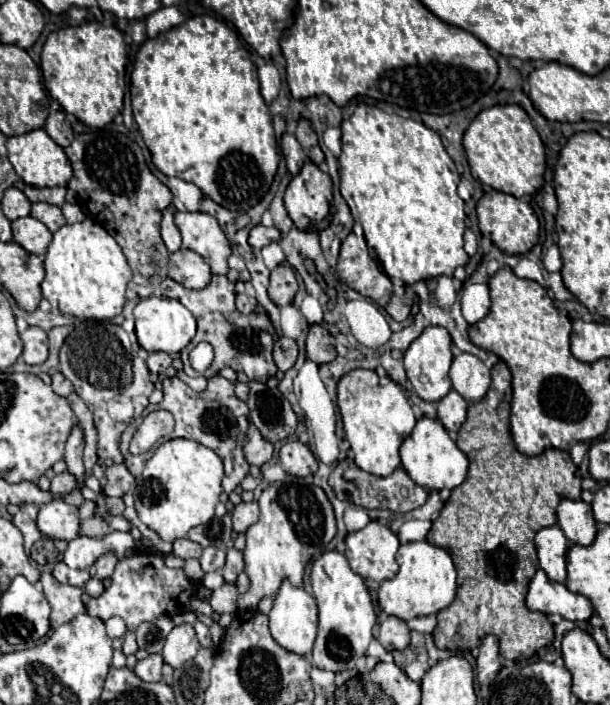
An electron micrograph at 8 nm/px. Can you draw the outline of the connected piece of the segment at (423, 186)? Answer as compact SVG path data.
M359 104L352 117L342 121L342 155L340 192L355 221L363 228L370 255L378 259L394 286L412 285L438 275L454 275L458 265L468 263L464 251L464 201L456 195L460 175L454 161L446 153L440 135L424 123L386 113L377 106Z

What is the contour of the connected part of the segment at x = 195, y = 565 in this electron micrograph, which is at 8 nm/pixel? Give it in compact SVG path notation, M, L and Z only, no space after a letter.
M188 559L186 565L184 565L184 571L196 583L200 583L204 579L204 571L202 571L202 567L200 567L200 563L196 559Z

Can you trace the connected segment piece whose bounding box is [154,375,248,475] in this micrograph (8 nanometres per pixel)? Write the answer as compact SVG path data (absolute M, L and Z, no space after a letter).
M216 375L210 379L206 391L202 391L202 393L192 391L180 377L164 379L162 385L164 385L164 399L162 399L160 407L156 405L154 409L170 411L176 419L176 427L168 437L162 437L158 441L158 445L168 439L176 439L176 437L184 437L184 439L202 443L202 445L210 447L224 461L224 471L226 471L226 475L230 475L232 473L232 449L234 449L236 437L240 433L240 427L248 427L246 403L234 395L234 383Z

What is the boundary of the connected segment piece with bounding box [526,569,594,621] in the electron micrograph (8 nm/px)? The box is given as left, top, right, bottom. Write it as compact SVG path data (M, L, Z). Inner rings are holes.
M538 569L530 581L526 607L530 611L540 611L546 615L556 613L570 621L588 621L594 613L588 597L568 591L564 583L550 581L542 569Z

